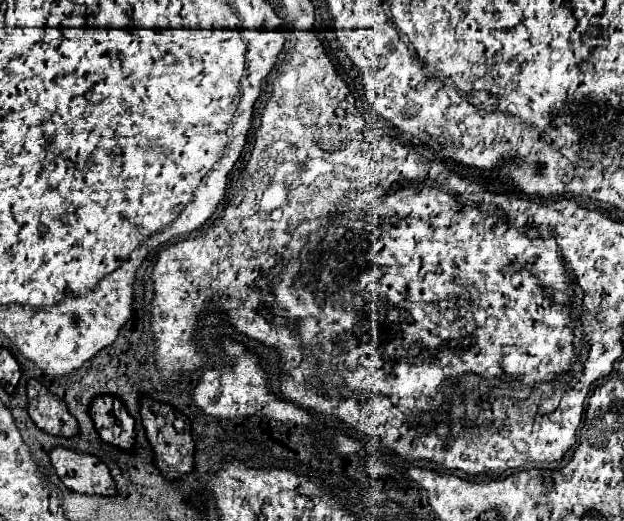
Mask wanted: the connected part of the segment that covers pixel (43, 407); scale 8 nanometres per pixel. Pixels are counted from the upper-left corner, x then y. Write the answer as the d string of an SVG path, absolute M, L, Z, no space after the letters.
M32 379L26 385L28 395L28 415L30 419L46 433L72 437L78 433L76 419L68 413L66 403L58 395L50 395L50 391Z

